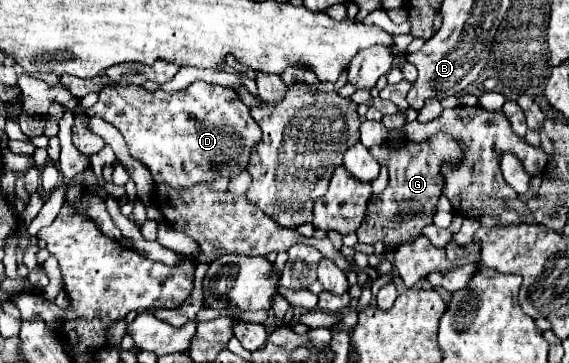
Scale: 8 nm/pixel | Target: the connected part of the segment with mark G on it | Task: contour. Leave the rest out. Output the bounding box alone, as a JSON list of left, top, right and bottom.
[357,132,463,249]

